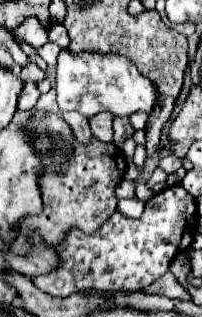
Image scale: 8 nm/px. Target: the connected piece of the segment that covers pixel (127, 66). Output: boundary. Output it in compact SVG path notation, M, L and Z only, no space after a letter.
M62 50L56 66L56 94L60 110L76 110L88 118L98 112L112 112L114 116L130 116L132 112L150 112L154 102L158 102L158 88L146 76L142 76L136 66L120 54L78 54L72 56Z

